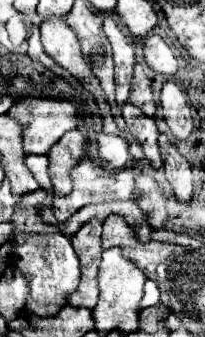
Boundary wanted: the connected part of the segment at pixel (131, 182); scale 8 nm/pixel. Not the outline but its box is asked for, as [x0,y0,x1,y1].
[53,160,139,222]

